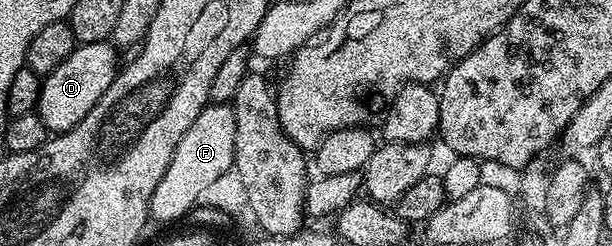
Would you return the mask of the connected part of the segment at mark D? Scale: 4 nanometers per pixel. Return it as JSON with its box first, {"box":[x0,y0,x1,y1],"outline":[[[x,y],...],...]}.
{"box":[35,42,119,134],"outline":[[[91,42],[90,44],[77,44],[72,54],[51,74],[44,76],[41,82],[39,102],[35,109],[35,115],[45,123],[50,133],[60,134],[69,132],[107,94],[111,82],[116,78],[119,71],[119,52],[112,43]]]}

